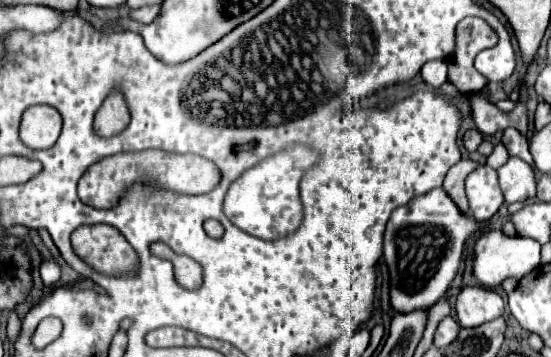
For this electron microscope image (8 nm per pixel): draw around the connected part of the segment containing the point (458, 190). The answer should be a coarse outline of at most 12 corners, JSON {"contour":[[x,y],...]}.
{"contour":[[460,160],[442,184],[462,214],[468,212],[464,178],[478,168]]}

